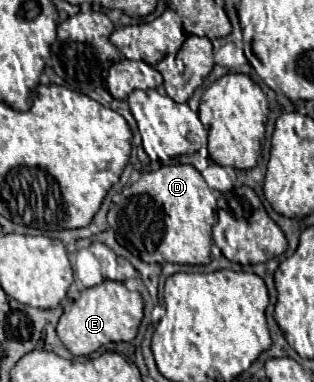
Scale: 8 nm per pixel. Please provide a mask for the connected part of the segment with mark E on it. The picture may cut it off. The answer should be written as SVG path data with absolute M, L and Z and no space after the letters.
M102 281L96 287L84 289L80 297L68 307L56 327L56 333L64 347L74 355L90 355L106 343L132 341L138 333L144 315L142 297L138 291L128 291L120 281Z

